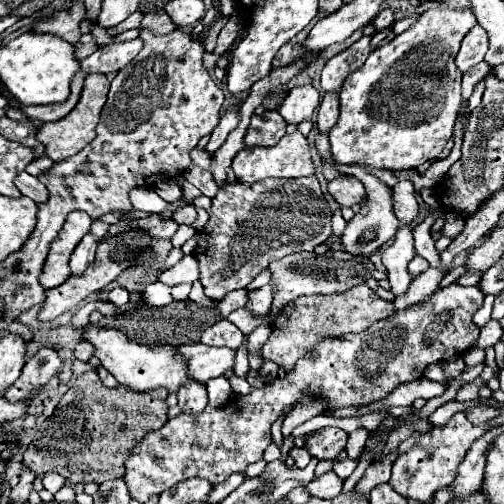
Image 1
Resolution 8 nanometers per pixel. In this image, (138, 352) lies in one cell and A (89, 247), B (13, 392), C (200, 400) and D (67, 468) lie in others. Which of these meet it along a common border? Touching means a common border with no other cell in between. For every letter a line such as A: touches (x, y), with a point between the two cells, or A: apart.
A: apart
B: apart
C: touches (181, 385)
D: touches (139, 391)

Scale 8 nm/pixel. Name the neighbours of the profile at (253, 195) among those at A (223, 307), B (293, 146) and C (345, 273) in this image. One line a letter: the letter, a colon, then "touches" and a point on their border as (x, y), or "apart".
A: touches (229, 292)
B: touches (274, 178)
C: touches (288, 254)

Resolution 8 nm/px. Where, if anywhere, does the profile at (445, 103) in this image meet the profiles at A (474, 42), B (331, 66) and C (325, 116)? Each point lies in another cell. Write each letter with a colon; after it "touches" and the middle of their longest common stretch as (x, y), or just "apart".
A: touches (458, 49)
B: touches (354, 71)
C: touches (338, 112)

